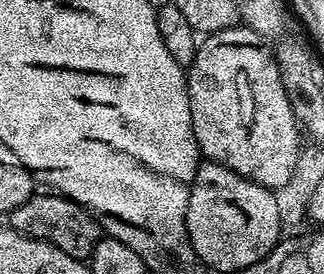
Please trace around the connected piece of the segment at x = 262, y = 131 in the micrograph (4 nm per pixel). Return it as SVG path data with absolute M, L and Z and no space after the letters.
M236 23L229 29L206 34L198 42L195 58L186 75L193 135L199 144L200 154L261 187L272 191L285 188L299 165L301 126L295 120L295 107L285 91L272 46L246 25Z

